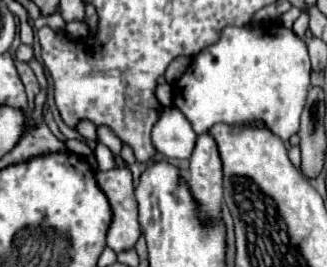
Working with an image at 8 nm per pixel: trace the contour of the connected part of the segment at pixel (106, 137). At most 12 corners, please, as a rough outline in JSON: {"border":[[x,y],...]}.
{"border":[[99,128],[99,140],[115,156],[121,154],[121,140],[109,128]]}

